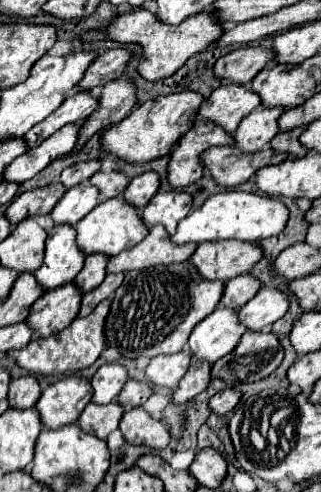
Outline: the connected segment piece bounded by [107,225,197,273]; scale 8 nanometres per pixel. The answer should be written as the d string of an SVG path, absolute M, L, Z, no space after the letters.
M155 225L149 235L129 251L121 251L107 263L107 273L127 273L155 265L183 263L195 253L197 245L173 245L163 225Z

